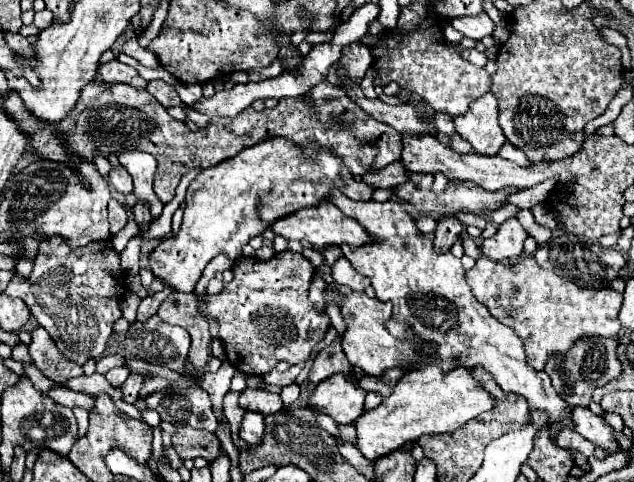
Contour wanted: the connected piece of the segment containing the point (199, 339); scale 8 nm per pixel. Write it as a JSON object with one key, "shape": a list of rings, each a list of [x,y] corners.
{"shape":[[[173,291],[159,307],[157,315],[165,323],[177,323],[191,335],[189,363],[195,373],[203,373],[211,359],[211,337],[205,317],[199,313],[199,299],[195,293]]]}

